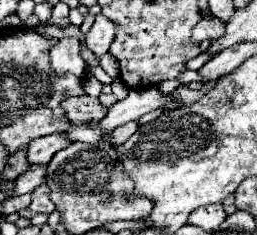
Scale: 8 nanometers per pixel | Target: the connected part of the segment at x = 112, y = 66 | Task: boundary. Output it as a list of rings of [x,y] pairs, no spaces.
[[[106,53],[106,55],[102,55],[100,57],[100,67],[112,77],[112,79],[118,79],[118,61],[110,55],[110,53]]]

